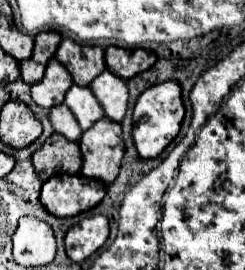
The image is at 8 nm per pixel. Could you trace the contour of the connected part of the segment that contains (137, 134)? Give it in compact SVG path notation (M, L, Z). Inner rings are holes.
M176 80L154 84L146 92L142 92L134 108L134 140L138 154L142 158L156 158L176 138L182 120L184 120L184 100L182 88Z

